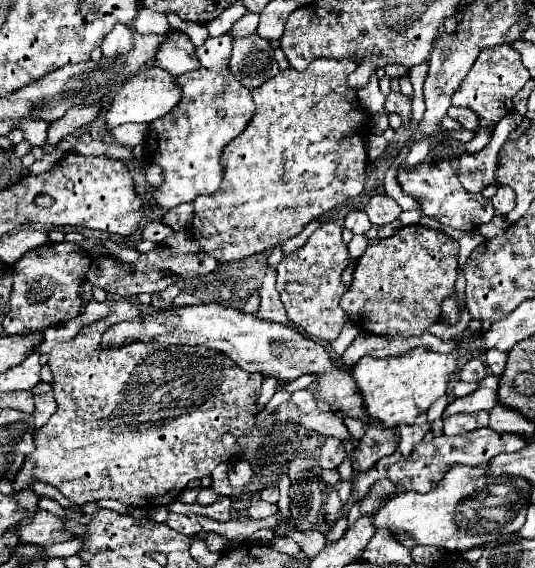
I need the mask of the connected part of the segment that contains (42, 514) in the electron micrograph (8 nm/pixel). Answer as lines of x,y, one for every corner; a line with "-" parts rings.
37,510
33,518
25,518
25,522
19,522
19,536
21,542
37,546
51,546
55,542
73,540
73,534
65,528
65,520
47,510

